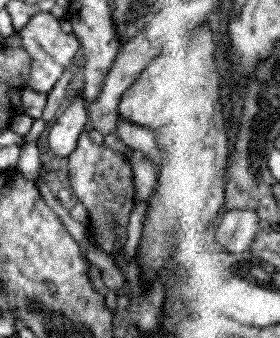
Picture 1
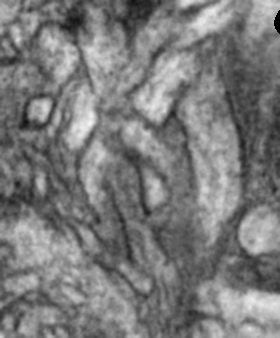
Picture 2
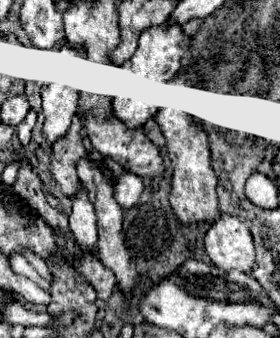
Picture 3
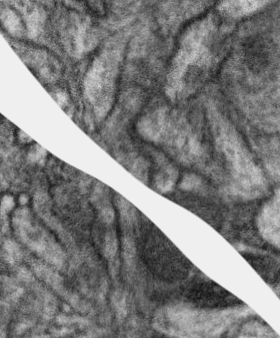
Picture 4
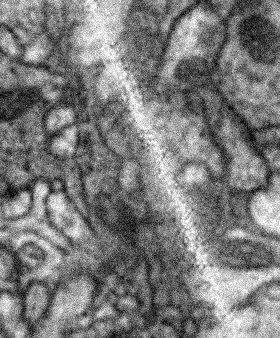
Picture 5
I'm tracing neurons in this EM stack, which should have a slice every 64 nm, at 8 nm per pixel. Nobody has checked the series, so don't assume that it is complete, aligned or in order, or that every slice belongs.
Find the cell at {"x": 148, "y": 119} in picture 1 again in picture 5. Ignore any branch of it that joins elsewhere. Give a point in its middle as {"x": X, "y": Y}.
{"x": 196, "y": 43}

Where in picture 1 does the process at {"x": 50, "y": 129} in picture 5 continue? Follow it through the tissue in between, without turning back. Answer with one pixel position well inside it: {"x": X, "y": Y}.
{"x": 32, "y": 103}

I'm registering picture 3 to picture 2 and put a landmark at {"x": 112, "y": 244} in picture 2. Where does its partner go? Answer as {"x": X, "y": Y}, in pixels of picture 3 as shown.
{"x": 83, "y": 238}

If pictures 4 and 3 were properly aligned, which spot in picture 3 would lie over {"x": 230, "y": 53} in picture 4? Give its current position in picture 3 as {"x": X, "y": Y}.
{"x": 199, "y": 48}

